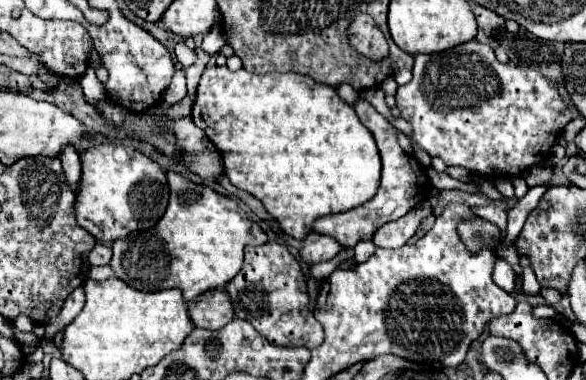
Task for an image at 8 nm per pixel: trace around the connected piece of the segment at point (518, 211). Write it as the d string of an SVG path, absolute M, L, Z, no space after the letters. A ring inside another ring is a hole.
M545 184L531 188L531 190L527 192L527 196L521 198L521 200L517 202L517 206L509 212L509 224L507 224L507 240L505 240L505 244L511 244L511 242L519 236L521 226L523 226L523 222L527 220L529 210L533 210L533 208L537 206L537 202L539 202L539 198L545 194L545 190L547 190Z

